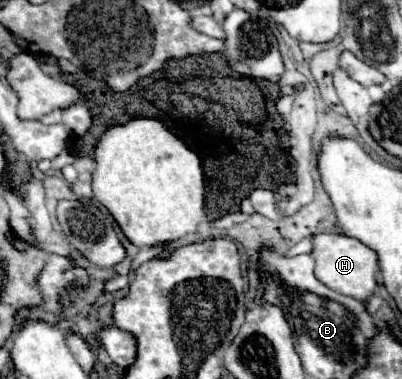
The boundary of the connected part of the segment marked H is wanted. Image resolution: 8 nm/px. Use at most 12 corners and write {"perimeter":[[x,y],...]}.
{"perimeter":[[316,234],[314,274],[366,302],[378,256],[356,238]]}

